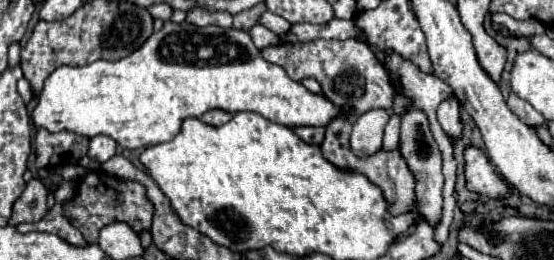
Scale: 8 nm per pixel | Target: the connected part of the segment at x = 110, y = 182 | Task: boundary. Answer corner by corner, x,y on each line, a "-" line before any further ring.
89,171
77,187
75,199
71,199
65,205
65,215
69,221
83,233
87,243
97,243
99,229
111,221
127,221
133,225
135,231
141,231
143,227
151,225
153,217
153,205
145,197
145,187
135,181
123,181
117,177
111,177
103,171

